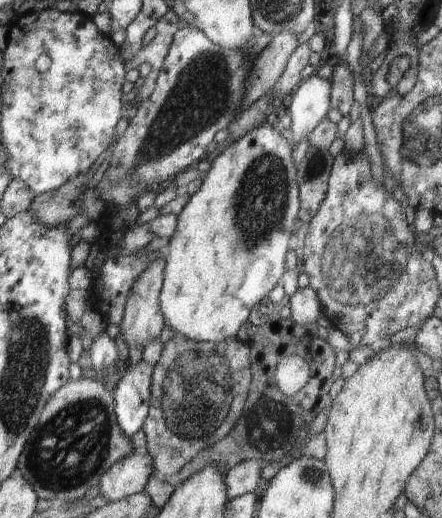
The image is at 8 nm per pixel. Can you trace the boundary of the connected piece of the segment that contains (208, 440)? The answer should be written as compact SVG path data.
M174 333L173 337L163 345L158 363L152 371L150 387L151 412L143 423L143 433L147 440L147 454L153 461L157 474L168 482L173 482L186 463L205 448L227 437L235 427L237 419L243 413L247 401L247 389L251 383L251 360L249 346L245 341L223 339L221 343L203 343L185 339L183 335Z

